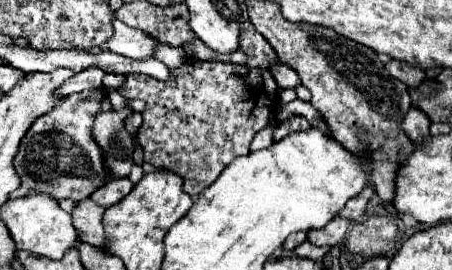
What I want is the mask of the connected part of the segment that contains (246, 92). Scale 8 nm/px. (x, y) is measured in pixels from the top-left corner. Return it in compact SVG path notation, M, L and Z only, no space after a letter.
M250 22L242 26L242 48L244 48L242 52L248 54L246 66L186 60L184 66L174 70L172 80L162 82L152 76L128 74L126 86L122 88L124 96L146 100L146 110L142 112L144 122L136 134L144 148L146 162L150 162L156 168L162 166L178 172L184 178L184 190L192 198L196 198L204 188L208 188L236 154L248 154L250 142L256 136L256 132L262 130L268 124L268 120L274 116L276 102L270 92L272 88L276 88L276 84L270 78L270 70L268 70L270 62L276 58L274 48Z

